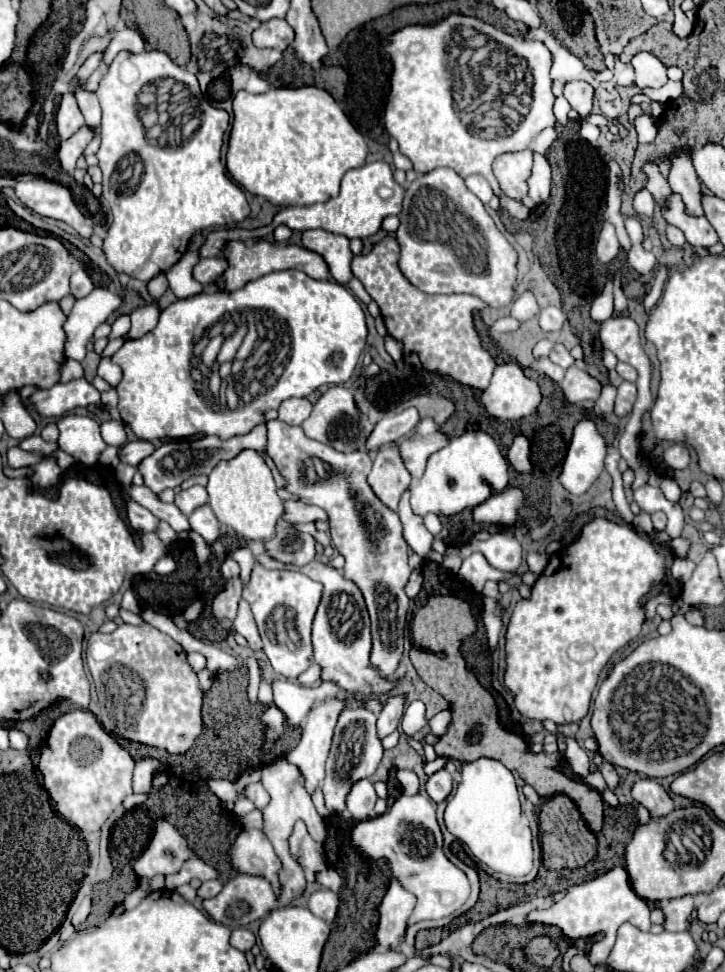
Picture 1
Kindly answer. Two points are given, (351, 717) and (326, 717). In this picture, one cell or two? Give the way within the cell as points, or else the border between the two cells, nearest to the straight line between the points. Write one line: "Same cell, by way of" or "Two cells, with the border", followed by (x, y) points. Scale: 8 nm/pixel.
Two cells, with the border (320, 786), (325, 778), (325, 765), (338, 718), (345, 710), (345, 707), (349, 705)

